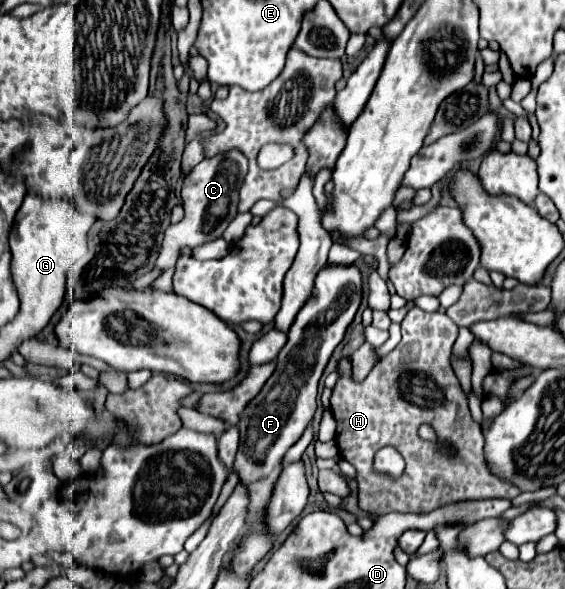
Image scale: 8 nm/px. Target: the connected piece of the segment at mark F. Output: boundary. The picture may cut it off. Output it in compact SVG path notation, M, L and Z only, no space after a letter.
M328 263L324 265L316 279L314 279L314 289L310 299L304 303L304 307L298 311L290 331L288 331L288 343L284 345L284 349L278 355L278 363L276 363L276 371L274 375L266 381L264 389L254 397L254 401L244 409L238 429L240 429L240 451L236 455L234 461L234 469L240 473L240 481L246 483L252 491L252 503L248 507L248 517L246 517L246 525L250 525L250 533L242 539L242 551L234 557L232 567L238 573L246 573L250 571L270 549L272 539L264 533L262 529L262 515L266 509L266 501L272 493L272 485L280 475L280 463L284 453L300 439L300 435L304 433L304 429L310 425L314 411L316 411L316 391L318 391L318 381L320 375L332 355L332 351L336 349L336 345L344 339L346 327L352 323L358 307L360 307L360 299L362 299L362 273L356 265L336 265L336 263Z

